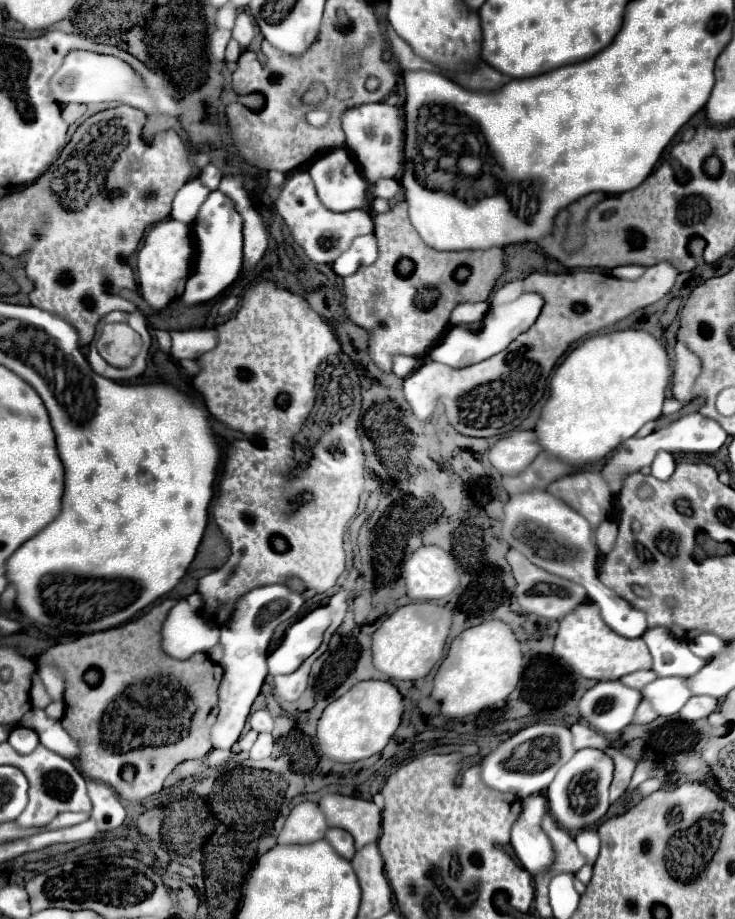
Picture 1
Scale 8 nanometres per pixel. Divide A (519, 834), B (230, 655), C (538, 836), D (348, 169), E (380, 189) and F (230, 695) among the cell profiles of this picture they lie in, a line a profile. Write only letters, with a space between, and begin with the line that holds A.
A C
B F
D
E

